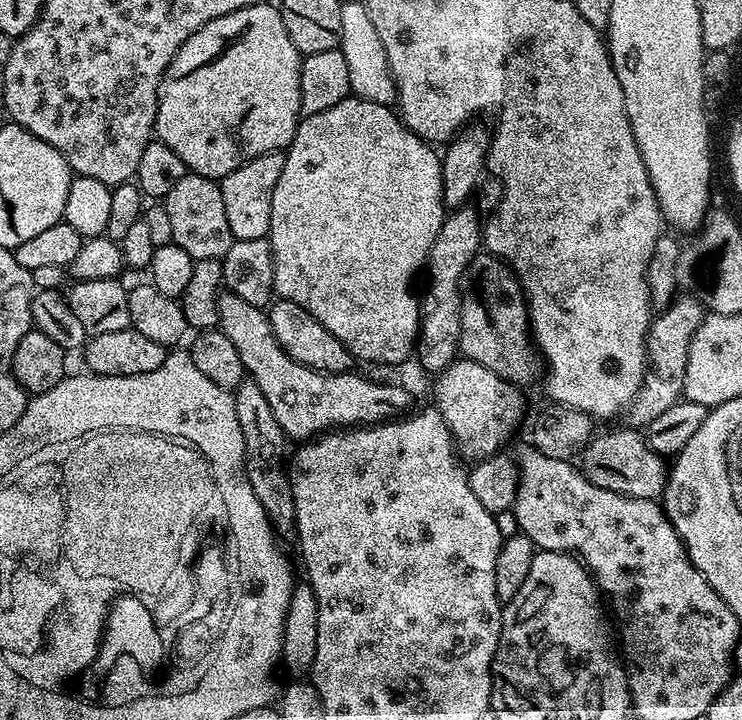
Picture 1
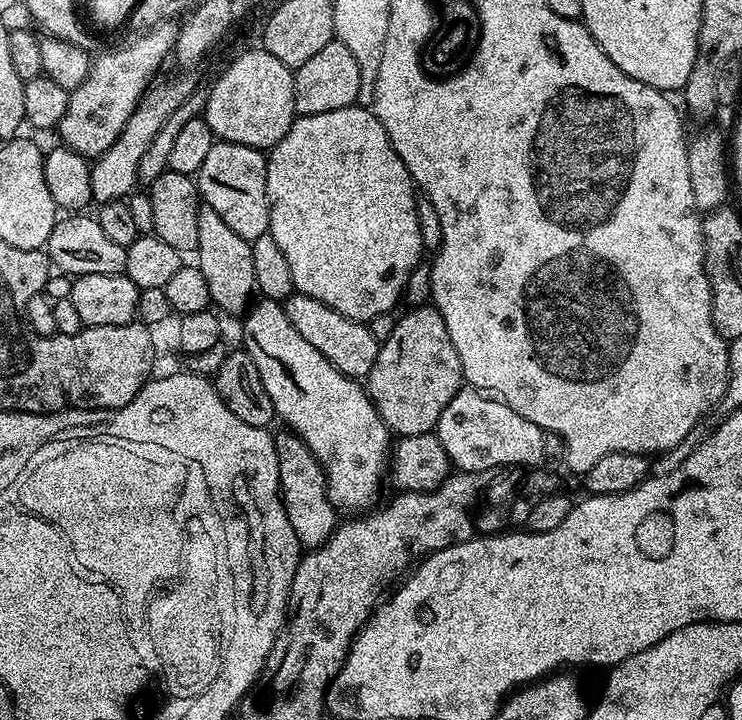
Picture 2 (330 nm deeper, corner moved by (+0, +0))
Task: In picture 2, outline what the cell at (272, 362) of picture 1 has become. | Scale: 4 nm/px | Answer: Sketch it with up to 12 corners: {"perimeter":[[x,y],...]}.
{"perimeter":[[206,206],[198,266],[212,304],[243,313],[256,292],[251,243]]}

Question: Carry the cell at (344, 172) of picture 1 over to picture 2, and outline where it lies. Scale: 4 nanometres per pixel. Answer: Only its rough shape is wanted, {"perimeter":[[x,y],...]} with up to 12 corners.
{"perimeter":[[368,106],[266,156],[294,289],[373,322],[425,251]]}

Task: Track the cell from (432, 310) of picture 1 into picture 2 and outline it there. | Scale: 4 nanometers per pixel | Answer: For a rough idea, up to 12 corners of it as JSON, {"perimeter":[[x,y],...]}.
{"perimeter":[[434,306],[383,337],[366,391],[389,433],[433,431],[464,371]]}

